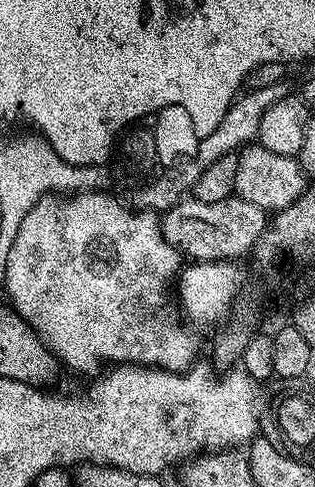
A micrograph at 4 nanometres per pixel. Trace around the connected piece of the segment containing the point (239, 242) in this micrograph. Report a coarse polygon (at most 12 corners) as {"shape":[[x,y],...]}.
{"shape":[[186,197],[161,232],[193,261],[238,260],[267,215],[236,197]]}

